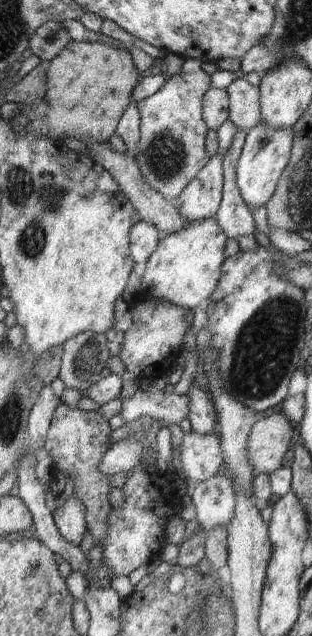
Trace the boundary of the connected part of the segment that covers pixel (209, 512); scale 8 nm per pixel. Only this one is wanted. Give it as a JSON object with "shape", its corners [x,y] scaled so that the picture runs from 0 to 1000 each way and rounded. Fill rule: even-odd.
{"shape":[[[696,745],[676,753],[638,758],[612,781],[622,814],[657,835],[696,827],[724,829],[740,819],[756,778],[728,747]]]}

